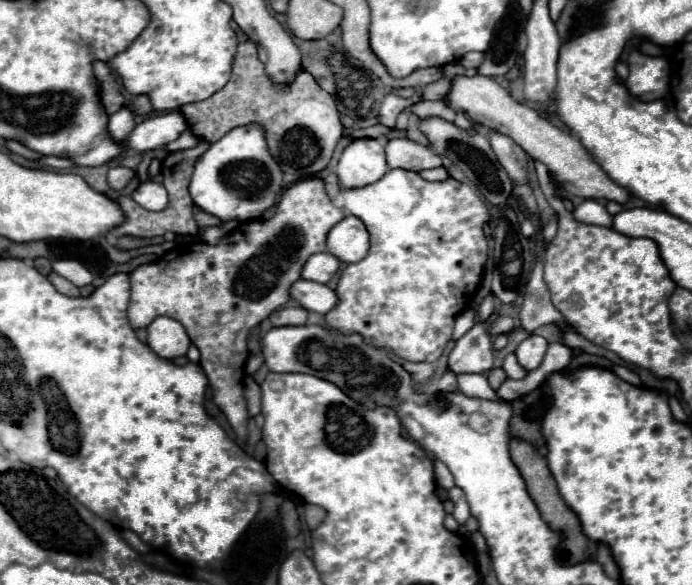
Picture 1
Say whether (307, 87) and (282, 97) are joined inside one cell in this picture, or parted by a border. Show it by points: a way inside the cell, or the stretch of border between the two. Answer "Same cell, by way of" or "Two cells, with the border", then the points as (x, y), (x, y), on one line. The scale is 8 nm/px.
Same cell, by way of (297, 94)

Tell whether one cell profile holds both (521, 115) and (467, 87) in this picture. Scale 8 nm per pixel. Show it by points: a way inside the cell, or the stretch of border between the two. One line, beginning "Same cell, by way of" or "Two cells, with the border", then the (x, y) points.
Same cell, by way of (492, 112)

